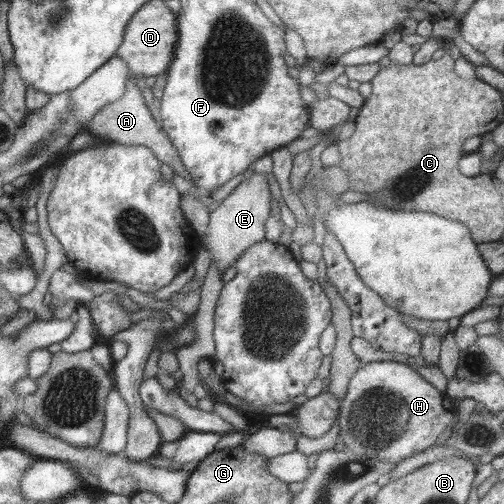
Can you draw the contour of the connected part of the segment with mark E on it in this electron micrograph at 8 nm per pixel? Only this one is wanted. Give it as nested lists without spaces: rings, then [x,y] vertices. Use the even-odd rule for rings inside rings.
[[[253,171],[219,204],[210,210],[207,232],[201,236],[205,247],[212,250],[214,262],[221,272],[234,266],[239,256],[252,244],[265,239],[265,222],[270,216],[270,182],[268,173]]]

